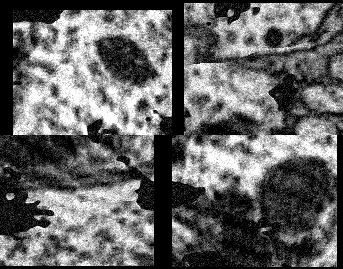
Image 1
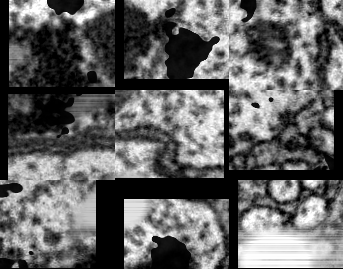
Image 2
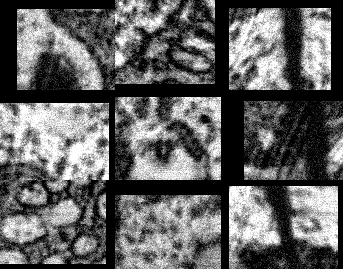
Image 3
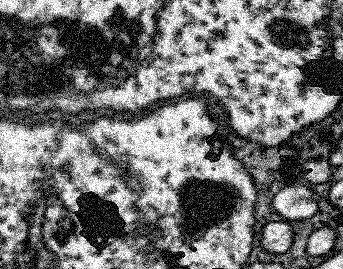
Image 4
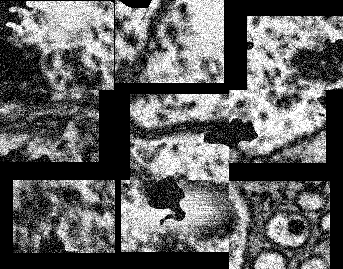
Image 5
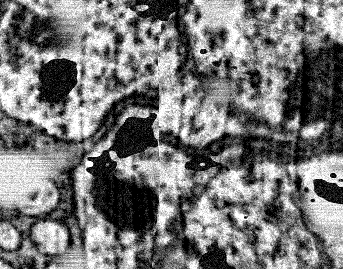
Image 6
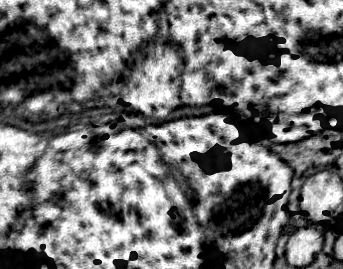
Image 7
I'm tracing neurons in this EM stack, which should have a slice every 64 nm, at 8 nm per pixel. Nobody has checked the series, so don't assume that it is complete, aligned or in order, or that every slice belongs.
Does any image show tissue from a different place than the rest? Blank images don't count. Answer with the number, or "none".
none

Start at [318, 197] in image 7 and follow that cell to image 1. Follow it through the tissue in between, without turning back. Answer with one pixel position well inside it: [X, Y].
[323, 99]

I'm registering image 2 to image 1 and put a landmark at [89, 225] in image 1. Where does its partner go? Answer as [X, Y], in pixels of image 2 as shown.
[20, 202]

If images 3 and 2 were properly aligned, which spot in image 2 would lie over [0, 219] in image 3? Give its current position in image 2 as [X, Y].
[252, 210]

